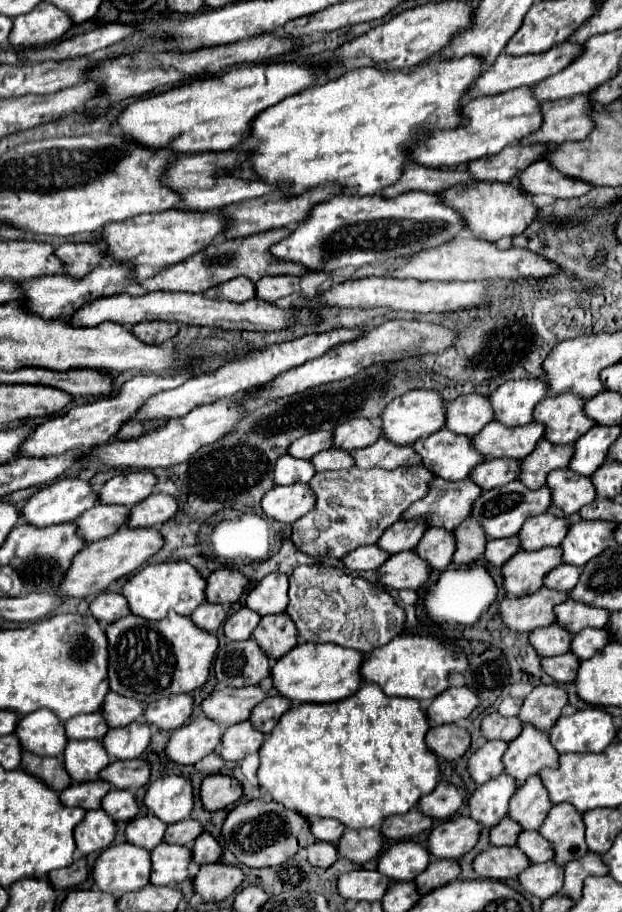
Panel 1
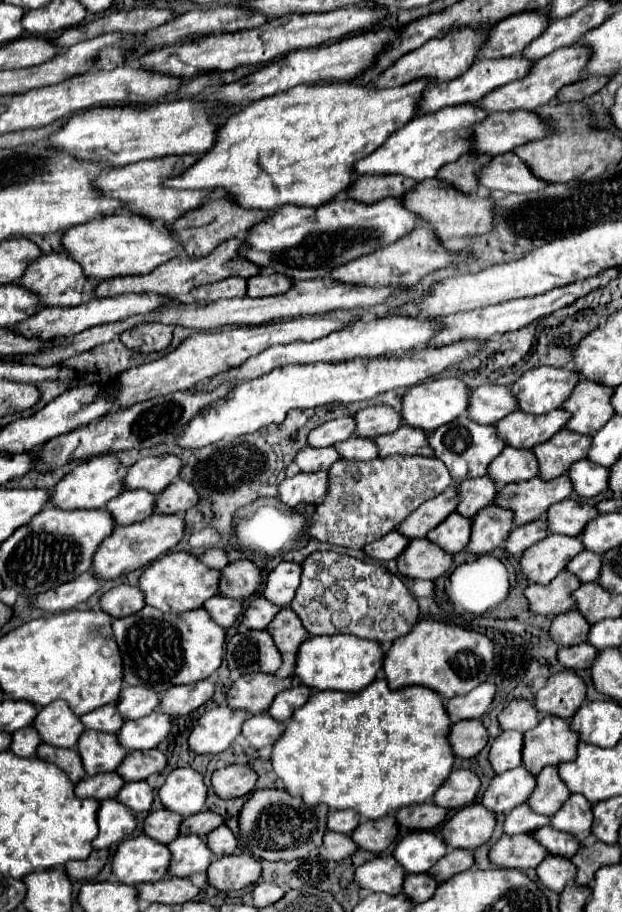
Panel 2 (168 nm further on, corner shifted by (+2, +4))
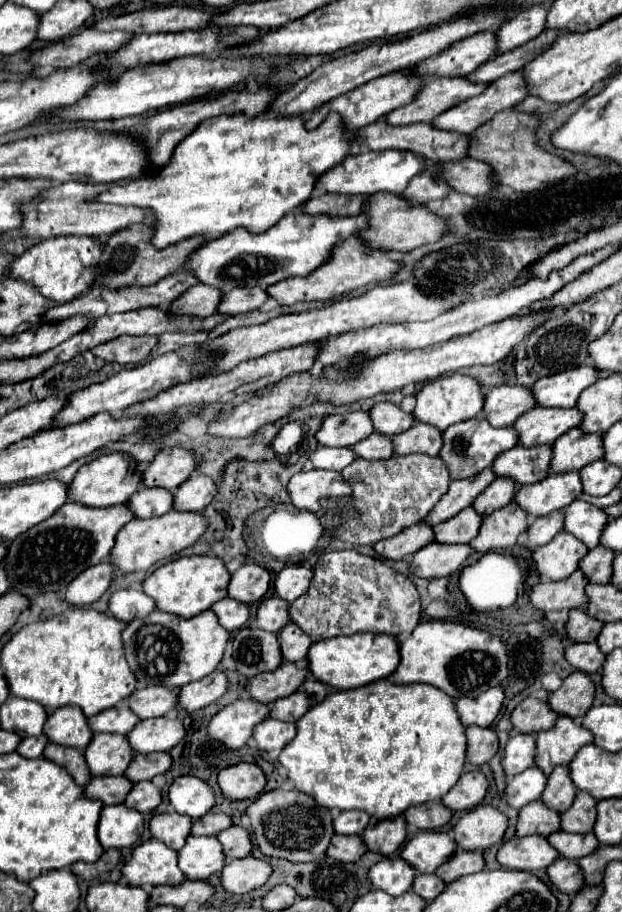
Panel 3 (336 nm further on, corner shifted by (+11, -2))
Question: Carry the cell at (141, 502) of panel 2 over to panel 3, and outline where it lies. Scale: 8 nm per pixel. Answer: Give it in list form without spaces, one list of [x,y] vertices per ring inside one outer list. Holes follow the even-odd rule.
[[[142,486],[132,498],[130,498],[130,510],[134,510],[136,518],[152,518],[162,516],[172,508],[174,494],[164,488],[146,488]]]

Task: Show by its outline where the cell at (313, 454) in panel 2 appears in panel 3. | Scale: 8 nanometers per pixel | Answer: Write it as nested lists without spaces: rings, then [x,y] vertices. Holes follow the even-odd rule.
[[[318,446],[316,452],[312,452],[310,462],[314,468],[322,470],[342,470],[348,464],[356,460],[356,452],[352,448],[328,448],[328,446]]]

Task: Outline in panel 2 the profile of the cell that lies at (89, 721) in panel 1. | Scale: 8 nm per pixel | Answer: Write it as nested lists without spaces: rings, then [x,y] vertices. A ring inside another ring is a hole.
[[[107,704],[103,708],[95,708],[95,712],[89,712],[87,716],[81,716],[81,722],[87,730],[97,732],[117,732],[123,726],[123,716],[119,716],[115,704]]]

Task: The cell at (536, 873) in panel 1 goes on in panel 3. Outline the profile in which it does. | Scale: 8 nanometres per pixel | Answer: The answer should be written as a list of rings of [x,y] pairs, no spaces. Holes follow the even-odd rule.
[[[558,858],[556,862],[552,862],[546,868],[552,884],[562,890],[564,894],[574,896],[582,886],[584,886],[584,876],[580,866],[574,860],[566,860],[566,858]]]

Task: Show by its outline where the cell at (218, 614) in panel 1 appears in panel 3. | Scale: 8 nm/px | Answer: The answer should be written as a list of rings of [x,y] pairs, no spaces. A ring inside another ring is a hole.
[[[224,598],[224,600],[216,602],[216,604],[212,606],[212,610],[218,614],[222,626],[224,626],[226,630],[230,630],[230,632],[232,632],[232,630],[240,630],[240,628],[248,622],[248,618],[250,618],[250,608],[248,608],[248,604],[238,602],[238,600],[234,600],[234,598]]]

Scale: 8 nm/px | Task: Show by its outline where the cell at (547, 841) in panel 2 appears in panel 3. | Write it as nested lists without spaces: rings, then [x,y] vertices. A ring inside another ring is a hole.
[[[554,832],[548,836],[550,844],[570,860],[582,858],[586,854],[592,854],[598,848],[598,840],[594,840],[594,834],[570,834],[570,832]]]

